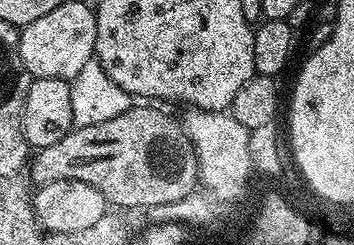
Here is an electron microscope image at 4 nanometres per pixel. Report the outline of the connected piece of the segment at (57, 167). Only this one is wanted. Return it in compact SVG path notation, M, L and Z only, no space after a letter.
M133 106L127 108L122 114L118 114L118 118L110 118L110 122L98 122L97 124L91 124L90 126L76 126L73 127L71 132L67 132L62 139L58 142L54 142L54 146L46 146L39 149L31 157L30 160L30 180L33 185L39 186L41 184L49 184L50 182L58 182L59 180L77 180L78 182L86 182L90 186L94 186L94 190L98 190L104 196L105 201L109 205L112 204L113 209L116 210L139 210L138 208L149 208L149 210L155 210L160 206L166 206L167 203L178 202L179 199L186 198L187 195L195 193L198 188L198 181L200 180L199 163L196 161L195 150L188 140L187 134L184 132L181 121L176 120L172 116L167 116L164 112L159 112L159 107L156 106L144 106L148 108L139 108L139 106Z

